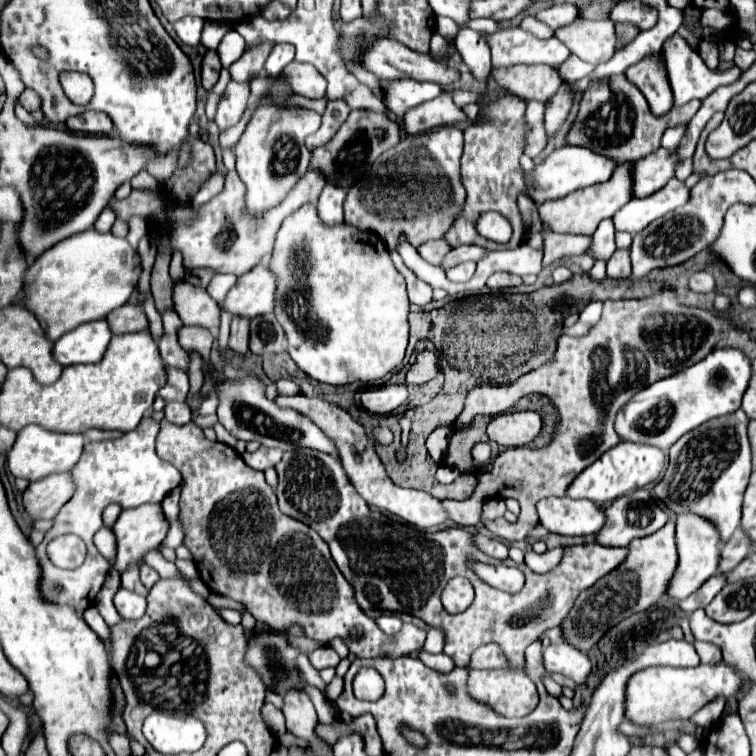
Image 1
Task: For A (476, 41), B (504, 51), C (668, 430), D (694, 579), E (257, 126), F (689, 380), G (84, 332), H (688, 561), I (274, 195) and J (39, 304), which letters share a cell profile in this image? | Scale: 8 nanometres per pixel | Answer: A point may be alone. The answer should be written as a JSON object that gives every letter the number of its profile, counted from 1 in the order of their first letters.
{"A":1,"B":2,"C":3,"D":4,"E":5,"F":3,"G":6,"H":4,"I":5,"J":7}

